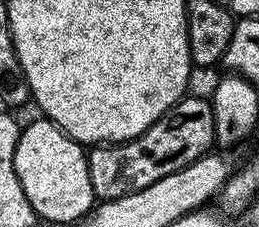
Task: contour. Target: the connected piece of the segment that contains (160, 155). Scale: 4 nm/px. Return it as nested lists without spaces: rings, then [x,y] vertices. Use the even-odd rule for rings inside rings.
[[[183,97],[139,137],[126,142],[97,144],[88,151],[87,172],[91,176],[94,199],[105,203],[140,192],[210,153],[214,142],[214,112],[210,99]]]

